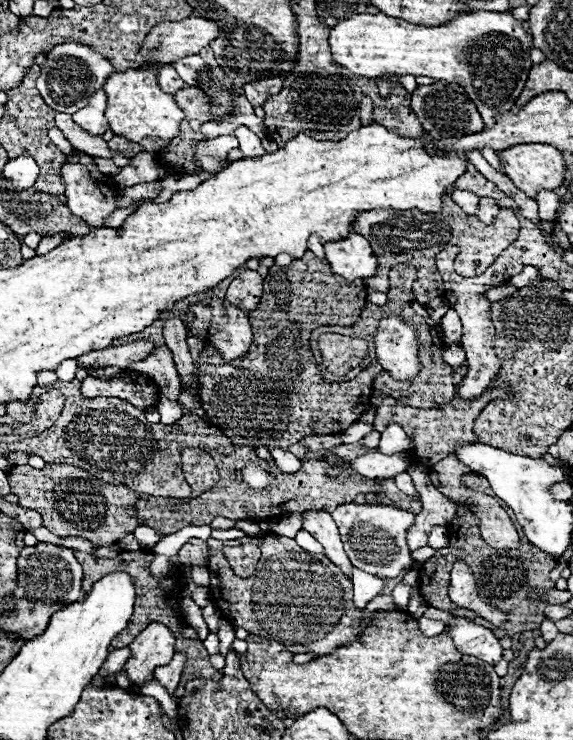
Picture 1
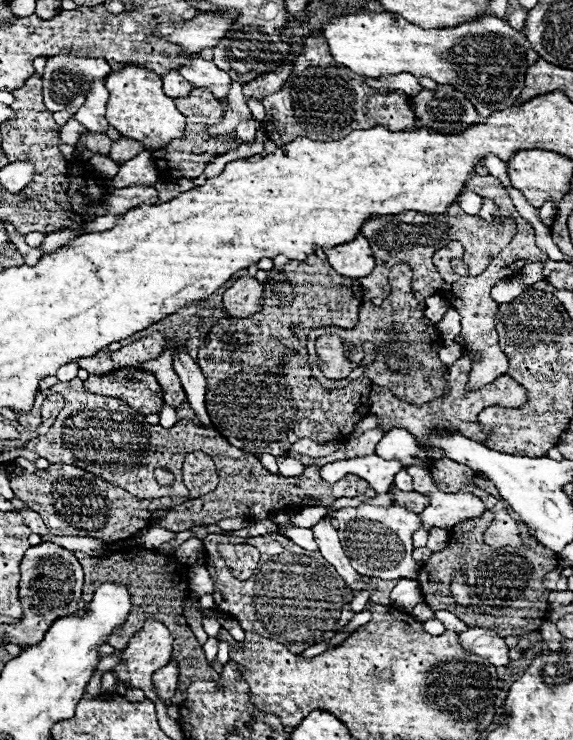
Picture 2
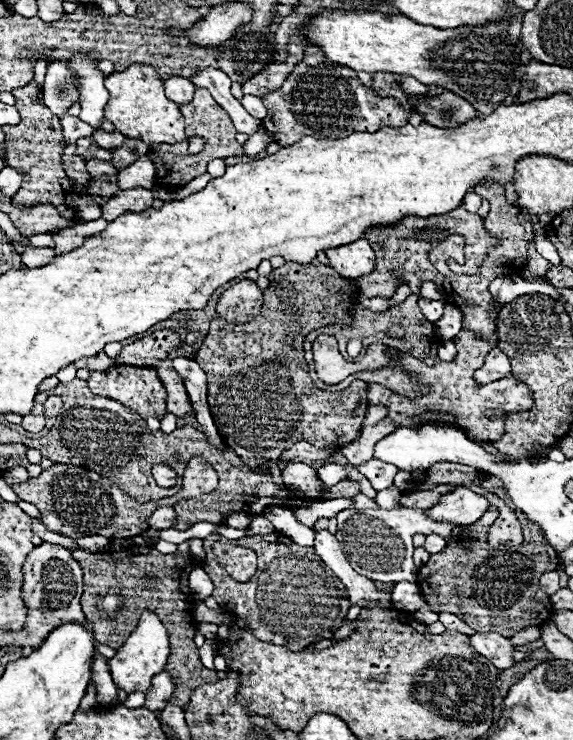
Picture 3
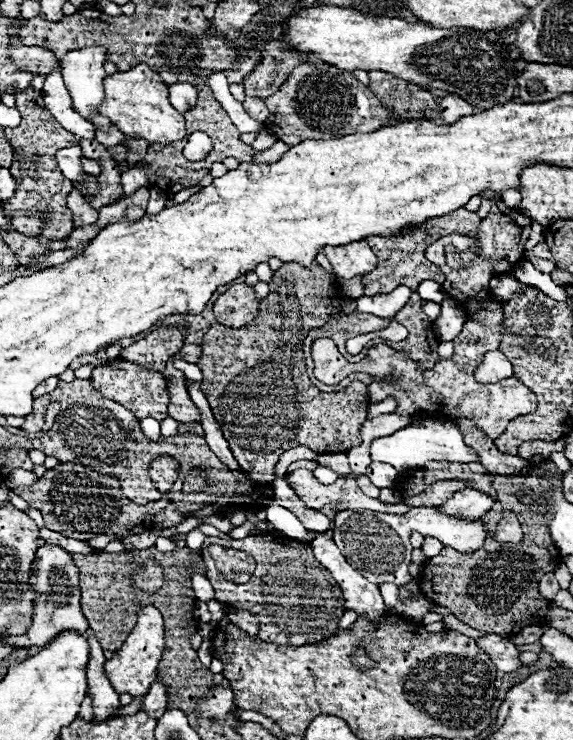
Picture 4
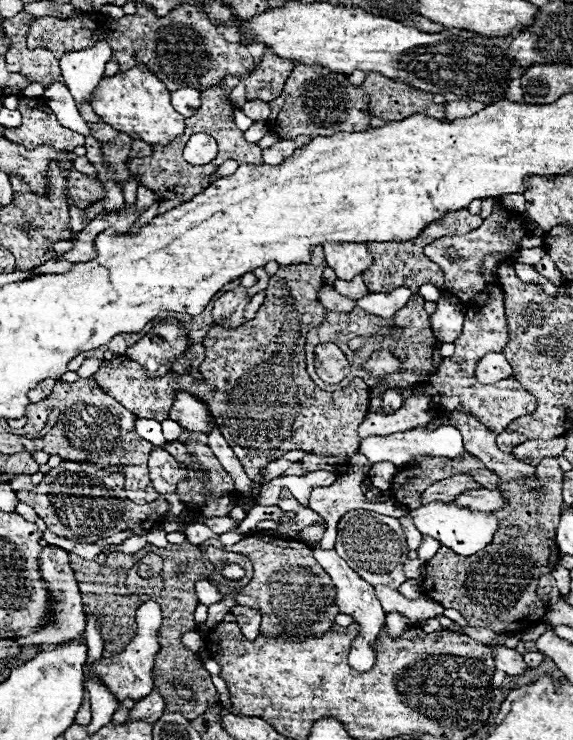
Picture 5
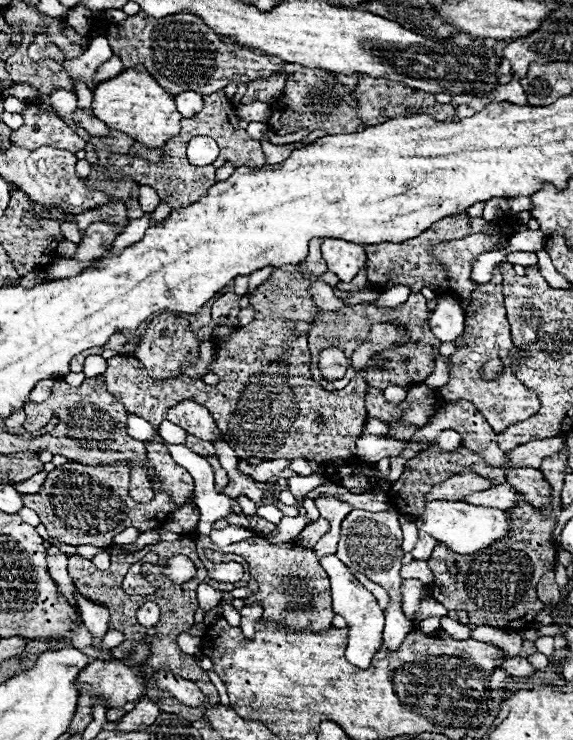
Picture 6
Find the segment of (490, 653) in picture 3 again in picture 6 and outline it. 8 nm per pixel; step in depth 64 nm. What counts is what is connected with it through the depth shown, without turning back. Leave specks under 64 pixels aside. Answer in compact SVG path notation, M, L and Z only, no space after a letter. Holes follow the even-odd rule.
M504 654L500 668L502 668L508 676L518 676L518 678L526 678L526 676L532 676L532 674L536 672L534 666L532 666L526 658L520 658L520 656L512 658L512 656L508 656L508 654Z

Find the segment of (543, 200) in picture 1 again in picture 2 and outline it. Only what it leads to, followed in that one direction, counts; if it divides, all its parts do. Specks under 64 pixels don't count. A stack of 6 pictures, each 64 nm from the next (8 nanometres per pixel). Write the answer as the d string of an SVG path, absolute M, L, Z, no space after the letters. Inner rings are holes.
M546 200L546 204L540 208L540 218L546 226L552 226L554 224L554 218L556 218L556 204L554 200Z

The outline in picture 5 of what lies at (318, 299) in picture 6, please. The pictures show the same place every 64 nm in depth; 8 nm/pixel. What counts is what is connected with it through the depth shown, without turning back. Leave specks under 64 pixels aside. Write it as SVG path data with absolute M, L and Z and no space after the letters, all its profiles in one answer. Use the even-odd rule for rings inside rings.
M322 286L320 288L320 294L318 294L322 306L328 310L328 312L350 312L356 308L356 302L338 294L332 286Z

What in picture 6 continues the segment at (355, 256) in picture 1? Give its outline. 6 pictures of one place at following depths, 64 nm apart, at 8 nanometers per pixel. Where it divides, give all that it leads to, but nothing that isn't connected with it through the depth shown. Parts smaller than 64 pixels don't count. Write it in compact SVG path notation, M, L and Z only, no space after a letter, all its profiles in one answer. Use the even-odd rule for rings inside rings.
M326 238L322 242L322 258L328 270L334 272L342 282L350 282L360 268L366 266L366 252L362 244L352 244L336 238Z

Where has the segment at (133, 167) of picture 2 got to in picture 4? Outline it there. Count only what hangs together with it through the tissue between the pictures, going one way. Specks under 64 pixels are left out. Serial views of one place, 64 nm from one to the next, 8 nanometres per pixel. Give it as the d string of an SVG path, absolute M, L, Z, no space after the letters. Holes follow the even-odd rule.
M134 166L134 168L128 168L126 172L122 172L122 188L124 188L126 196L146 184L148 184L148 170L146 168Z

